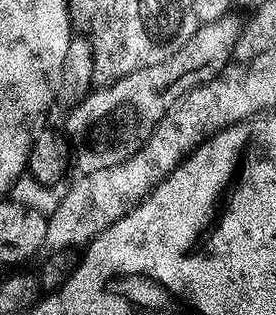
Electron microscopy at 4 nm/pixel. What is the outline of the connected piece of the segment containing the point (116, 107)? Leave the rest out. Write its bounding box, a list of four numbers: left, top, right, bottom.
[64,16,242,174]

